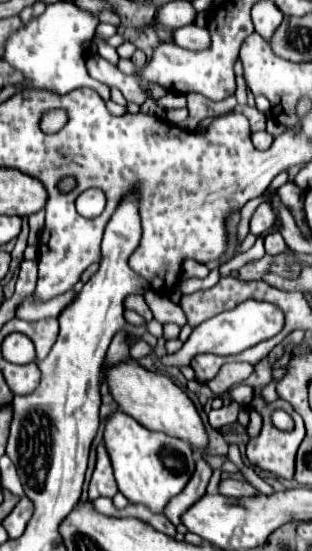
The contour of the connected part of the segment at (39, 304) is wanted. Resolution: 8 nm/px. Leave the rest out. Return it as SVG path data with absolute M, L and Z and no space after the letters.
M68 291L64 295L58 295L50 301L36 301L34 297L26 297L24 303L18 307L16 317L26 319L26 321L40 321L40 319L48 319L48 317L58 317L62 313L62 309L66 309L74 299L76 299L76 291Z

